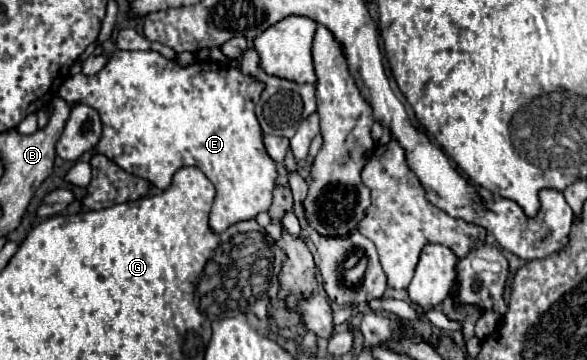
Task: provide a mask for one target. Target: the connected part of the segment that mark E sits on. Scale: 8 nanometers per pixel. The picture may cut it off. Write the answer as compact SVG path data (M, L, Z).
M115 51L97 75L87 77L79 73L69 77L61 85L59 97L71 105L85 103L99 111L103 135L95 151L113 159L127 173L143 177L159 189L167 189L175 171L183 165L199 167L217 189L209 227L215 233L223 233L233 223L255 219L261 211L267 211L273 199L277 169L275 161L271 161L265 151L263 133L255 117L255 105L263 89L263 83L243 75L237 67L221 65L217 61L207 59L203 63L181 67L155 51Z

